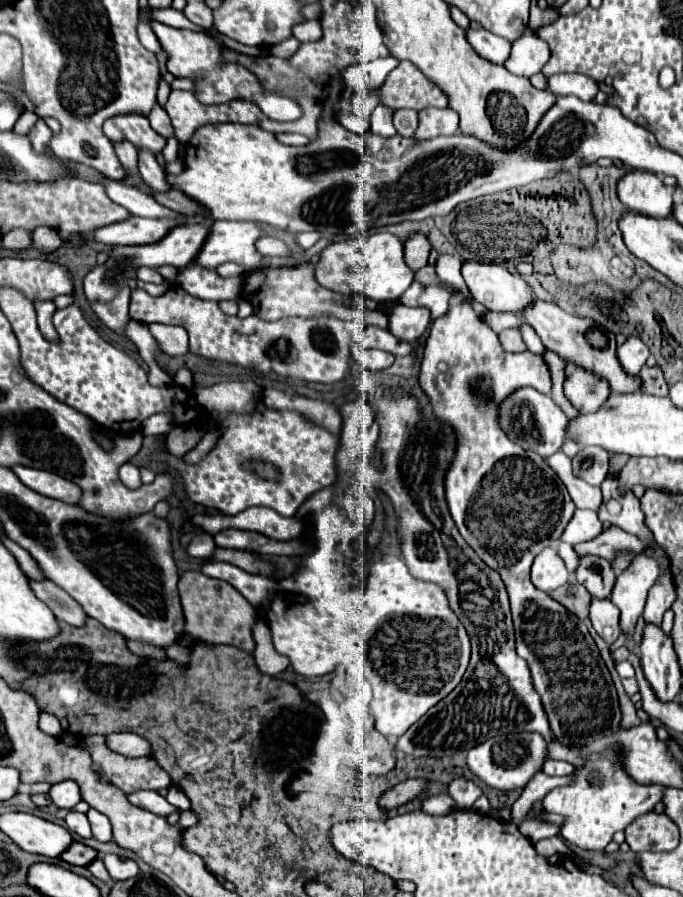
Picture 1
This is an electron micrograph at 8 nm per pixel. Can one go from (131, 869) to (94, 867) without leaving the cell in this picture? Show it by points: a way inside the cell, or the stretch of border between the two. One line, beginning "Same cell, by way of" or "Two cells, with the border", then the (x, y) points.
Two cells, with the border (101, 857), (101, 860), (104, 862), (105, 868), (107, 869), (107, 872), (111, 875), (112, 880)

